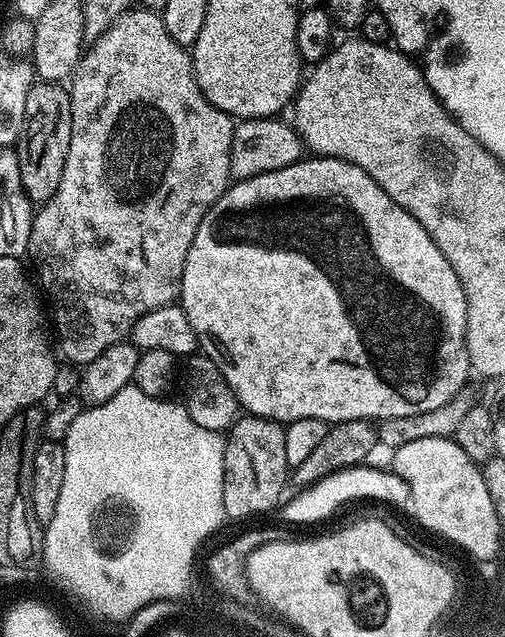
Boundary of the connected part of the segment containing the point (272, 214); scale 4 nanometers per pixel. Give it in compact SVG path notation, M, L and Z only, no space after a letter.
M311 155L309 158L296 161L292 166L284 166L280 170L272 170L268 174L260 174L247 180L231 183L226 193L210 207L208 214L204 214L204 218L196 230L196 238L192 238L192 246L188 250L188 258L184 262L180 307L184 310L188 322L192 322L192 330L198 339L201 355L212 358L212 362L216 362L216 366L220 370L220 374L224 374L228 386L232 386L234 397L237 398L239 405L251 416L276 420L283 426L296 422L300 418L320 418L326 425L333 426L349 420L381 422L392 418L408 418L416 414L428 414L428 410L440 410L440 406L444 406L449 400L453 400L455 396L459 395L465 389L462 387L465 386L466 379L472 376L470 355L466 345L466 295L460 286L460 278L456 278L456 270L452 270L452 266L448 266L448 258L444 258L444 254L440 254L440 246L436 246L436 242L432 242L428 230L424 230L424 226L420 226L420 222L416 222L416 218L412 218L412 214L408 214L408 210L404 210L404 206L396 206L396 202L392 202L392 198L388 198L388 194L384 194L384 190L380 190L378 183L368 174L364 174L364 170L360 170L360 166L349 164L340 158Z

